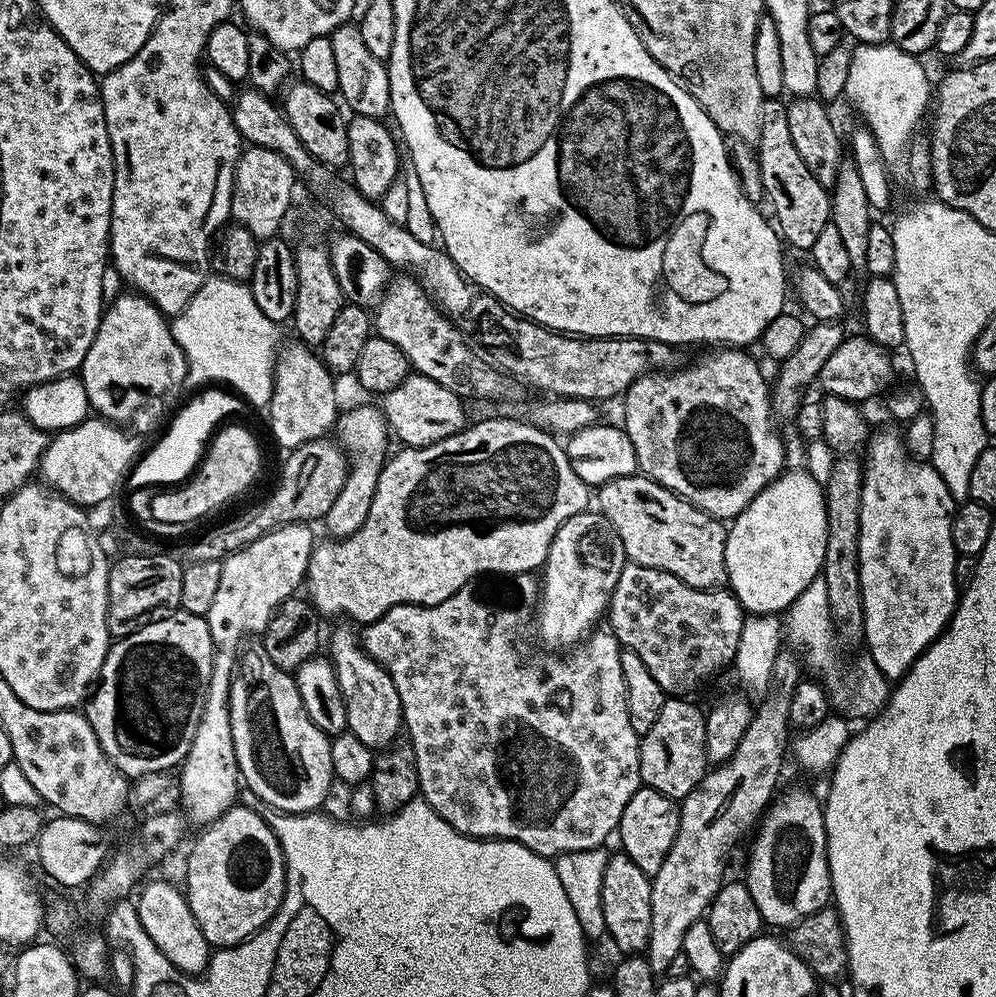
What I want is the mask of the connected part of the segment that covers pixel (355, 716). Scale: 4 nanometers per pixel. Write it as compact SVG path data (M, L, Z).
M352 628L334 629L332 637L329 640L327 637L326 652L334 666L336 681L346 702L348 731L353 732L360 741L366 742L366 746L370 746L373 750L383 750L399 737L396 735L401 735L404 711L390 674L377 660L368 656L362 647L357 629Z

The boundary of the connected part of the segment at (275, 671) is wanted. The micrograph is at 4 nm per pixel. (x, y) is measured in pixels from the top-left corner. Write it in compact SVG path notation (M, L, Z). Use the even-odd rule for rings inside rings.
M263 646L247 648L245 647L239 653L236 675L232 677L232 689L228 699L228 705L230 706L230 734L234 738L234 754L236 755L236 765L240 768L240 780L243 783L248 783L245 784L247 791L258 794L258 798L263 798L264 801L270 802L270 806L274 806L279 812L314 812L323 809L325 807L323 805L324 799L327 798L332 784L334 785L332 763L330 762L331 739L322 730L318 730L318 726L314 726L310 714L306 714L306 706L302 706L302 694L298 694L295 675L291 672L284 672L278 666L274 666L274 662L270 662L270 654L266 654Z

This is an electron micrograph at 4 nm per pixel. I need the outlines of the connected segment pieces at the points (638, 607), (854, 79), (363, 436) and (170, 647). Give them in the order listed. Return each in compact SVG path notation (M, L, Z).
M631 562L625 563L622 574L618 574L618 582L612 591L612 597L608 599L606 613L607 623L612 633L620 639L621 649L638 654L638 658L642 658L646 670L654 674L654 679L658 686L662 686L664 693L676 698L692 694L688 692L694 691L703 680L718 675L724 667L728 668L733 663L745 617L740 601L731 591L686 586L686 582L674 578L674 574L666 570L654 570L650 566Z
M891 42L857 43L851 53L852 61L843 95L864 119L861 120L863 127L872 132L885 161L903 161L913 139L911 136L916 123L923 118L924 111L930 108L928 76L919 64L921 61Z
M376 405L374 406L358 406L346 413L344 411L337 419L336 438L340 446L344 449L349 458L349 472L346 482L343 483L342 493L334 500L333 506L324 516L322 521L323 527L326 526L327 532L333 539L344 539L352 536L362 526L366 520L366 515L370 512L370 505L373 501L374 491L377 489L378 478L381 470L384 468L384 462L387 459L388 440L390 441L390 429L383 411Z
M183 610L163 616L158 622L150 622L134 634L119 637L109 647L99 677L87 697L86 715L90 726L94 726L94 734L98 734L106 758L118 766L122 775L135 778L168 772L184 763L202 718L215 653L207 619Z

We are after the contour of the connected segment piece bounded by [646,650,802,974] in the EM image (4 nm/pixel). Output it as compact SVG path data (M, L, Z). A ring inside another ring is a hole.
M781 650L777 654L772 667L770 691L759 701L760 706L755 707L752 721L738 742L738 750L734 750L734 754L730 754L723 764L705 772L702 782L694 786L685 800L679 801L678 834L662 866L651 877L650 942L646 959L653 973L667 973L674 956L684 951L686 930L702 919L712 905L712 899L726 883L724 867L728 864L732 847L748 827L751 829L763 817L781 787L784 750L786 754L790 744L790 698L802 679L801 657L795 651L789 651Z

